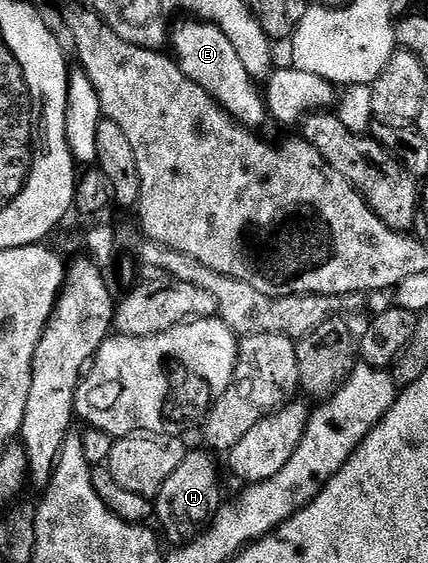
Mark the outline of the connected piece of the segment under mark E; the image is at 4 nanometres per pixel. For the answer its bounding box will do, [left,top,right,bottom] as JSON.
[172,16,268,128]

